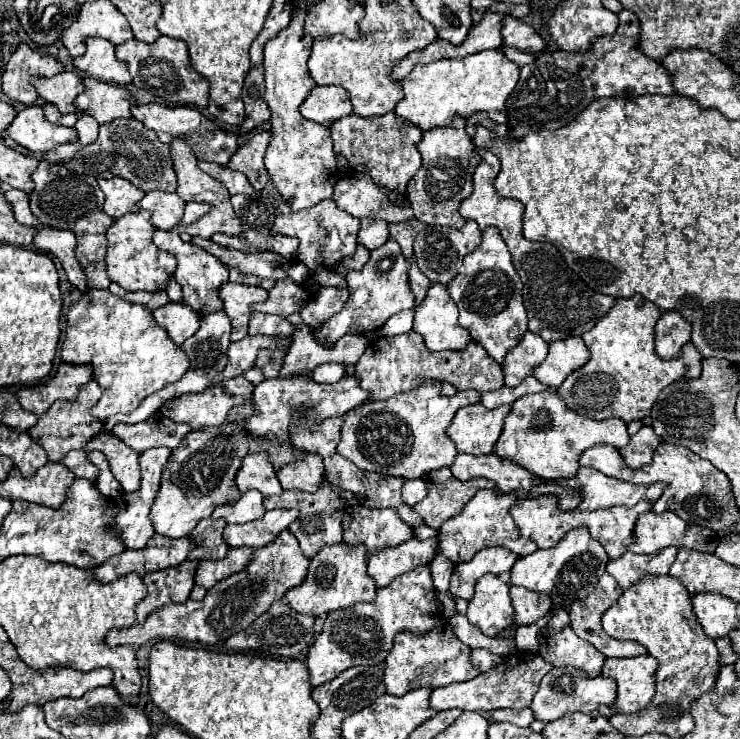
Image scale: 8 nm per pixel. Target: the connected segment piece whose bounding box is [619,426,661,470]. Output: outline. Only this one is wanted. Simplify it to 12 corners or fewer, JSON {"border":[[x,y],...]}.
{"border":[[643,426],[619,450],[627,468],[651,462],[659,436]]}

